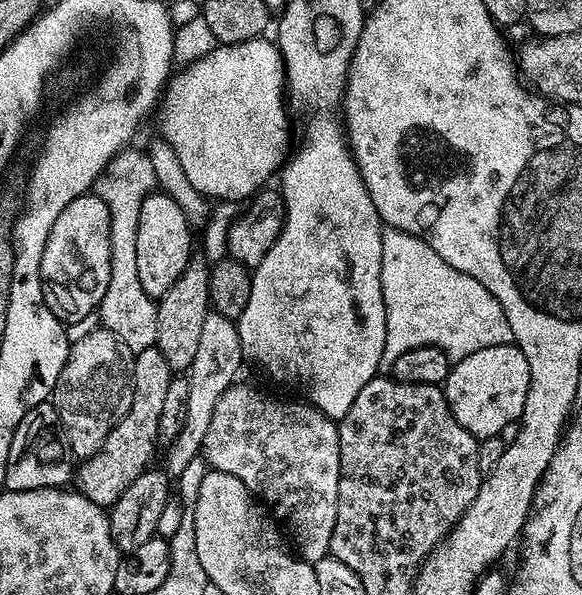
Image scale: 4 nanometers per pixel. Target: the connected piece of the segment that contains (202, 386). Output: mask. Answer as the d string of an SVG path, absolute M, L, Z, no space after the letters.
M208 313L201 325L201 341L197 344L197 357L193 357L189 368L189 405L185 405L185 421L181 425L181 433L170 440L171 448L167 451L168 476L178 477L182 470L194 458L201 455L205 433L209 433L209 421L213 421L213 409L217 409L217 401L236 382L239 366L245 360L245 349L239 340L238 326L223 315Z

